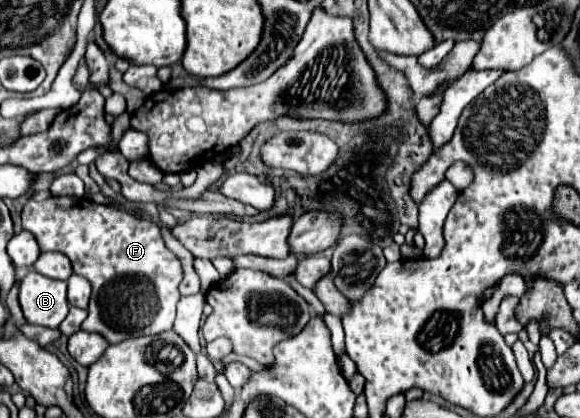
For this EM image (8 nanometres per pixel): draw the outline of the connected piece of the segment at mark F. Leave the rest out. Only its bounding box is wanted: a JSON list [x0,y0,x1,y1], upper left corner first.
[21,197,183,343]

